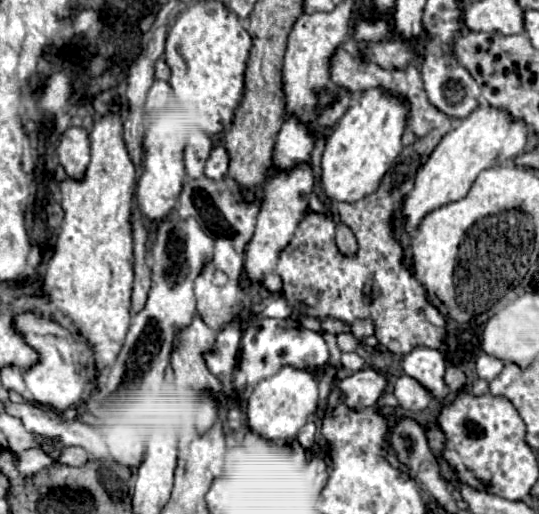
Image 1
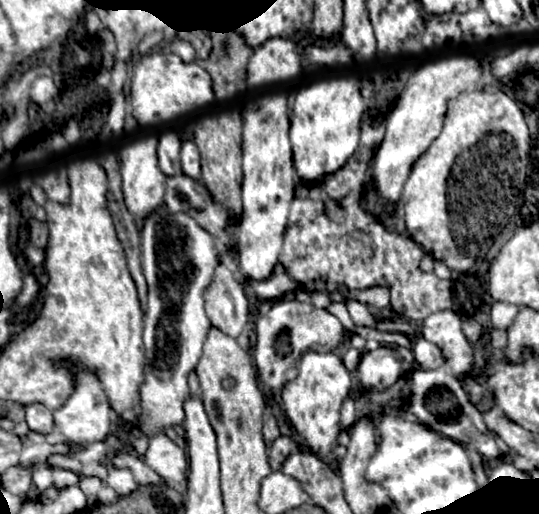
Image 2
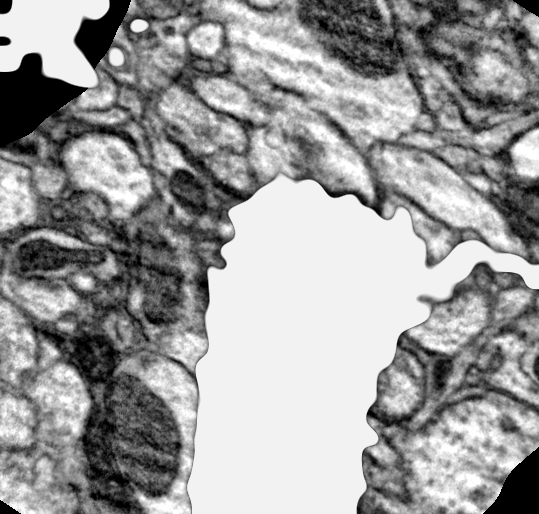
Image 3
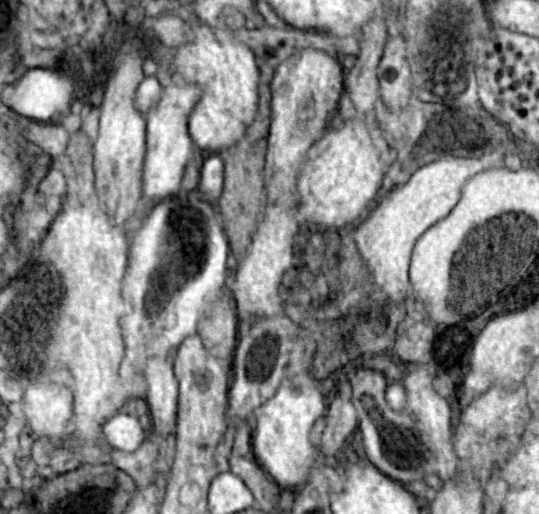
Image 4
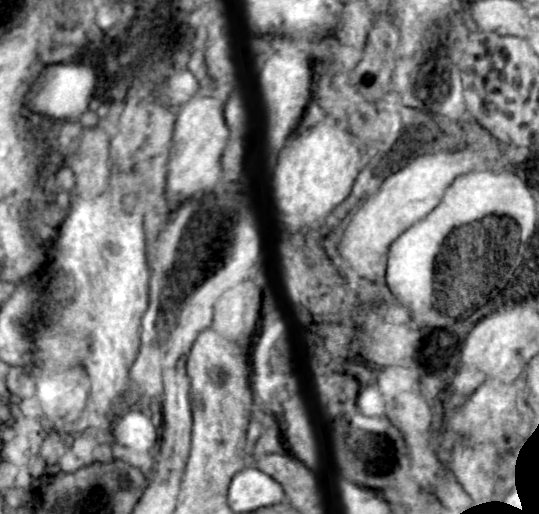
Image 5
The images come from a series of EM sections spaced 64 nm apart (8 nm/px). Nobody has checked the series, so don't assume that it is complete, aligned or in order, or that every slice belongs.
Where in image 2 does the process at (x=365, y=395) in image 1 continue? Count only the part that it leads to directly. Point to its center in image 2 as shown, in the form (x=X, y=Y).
(x=379, y=370)

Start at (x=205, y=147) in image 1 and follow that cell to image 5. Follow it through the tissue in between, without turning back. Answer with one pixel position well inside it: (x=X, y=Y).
(x=233, y=159)

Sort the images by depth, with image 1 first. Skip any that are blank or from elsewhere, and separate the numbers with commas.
1, 2, 5, 4, 3

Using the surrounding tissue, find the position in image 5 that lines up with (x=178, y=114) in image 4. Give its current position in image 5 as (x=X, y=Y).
(x=214, y=106)

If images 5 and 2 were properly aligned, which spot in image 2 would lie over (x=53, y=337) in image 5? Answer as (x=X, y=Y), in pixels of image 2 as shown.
(x=56, y=370)

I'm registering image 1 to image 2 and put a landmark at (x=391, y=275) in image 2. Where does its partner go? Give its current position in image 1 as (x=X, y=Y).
(x=384, y=312)

